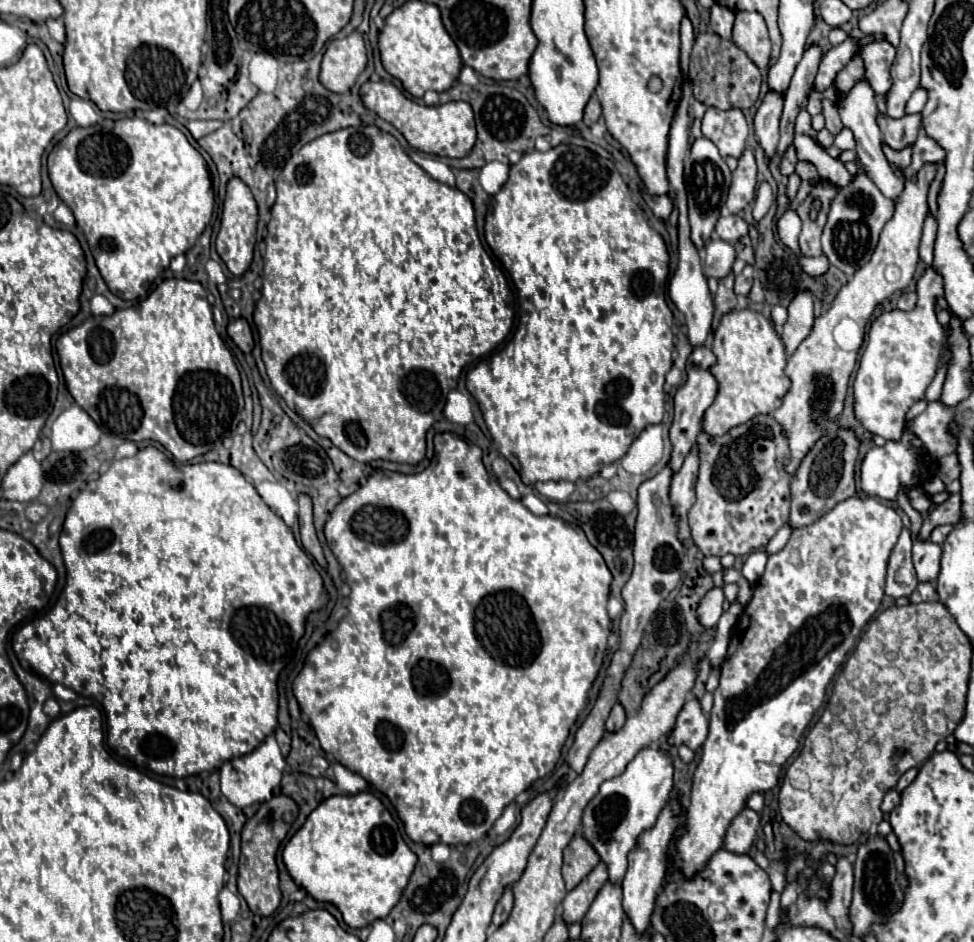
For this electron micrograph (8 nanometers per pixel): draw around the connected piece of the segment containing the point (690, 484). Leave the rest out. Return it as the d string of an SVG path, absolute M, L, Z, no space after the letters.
M698 445L688 453L682 469L674 475L672 485L670 485L670 501L674 505L674 511L680 519L680 539L686 541L690 537L688 529L688 509L694 505L696 495L694 495L694 481L698 481Z

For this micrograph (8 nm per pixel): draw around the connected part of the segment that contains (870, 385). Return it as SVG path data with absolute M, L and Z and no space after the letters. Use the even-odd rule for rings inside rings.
M930 267L918 279L916 289L918 303L914 311L888 311L870 325L868 343L864 347L860 369L854 381L856 417L868 431L884 437L886 441L898 441L898 437L902 437L904 417L916 401L924 399L924 391L938 371L942 347L946 341L946 333L936 321L934 313L936 297L942 295L940 275Z

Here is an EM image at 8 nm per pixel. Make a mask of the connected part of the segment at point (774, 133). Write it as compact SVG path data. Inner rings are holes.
M766 93L756 117L754 127L758 141L766 153L766 157L772 157L776 153L778 145L778 121L782 117L782 93Z

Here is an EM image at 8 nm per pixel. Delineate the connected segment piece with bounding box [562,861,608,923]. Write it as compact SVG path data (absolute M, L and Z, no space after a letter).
M598 863L590 875L572 891L568 891L568 895L562 901L562 917L566 923L574 923L574 921L582 921L582 917L586 915L590 903L594 901L596 893L600 891L600 887L608 881L608 869L606 863Z

